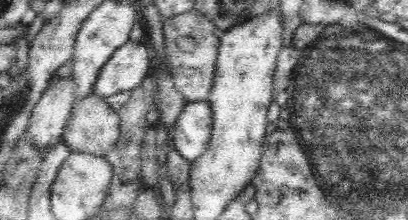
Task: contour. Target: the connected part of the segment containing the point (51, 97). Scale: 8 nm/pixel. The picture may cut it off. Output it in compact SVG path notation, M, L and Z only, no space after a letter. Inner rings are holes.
M71 77L59 79L56 83L50 81L32 111L27 129L36 149L45 151L62 136L75 103L75 83Z

